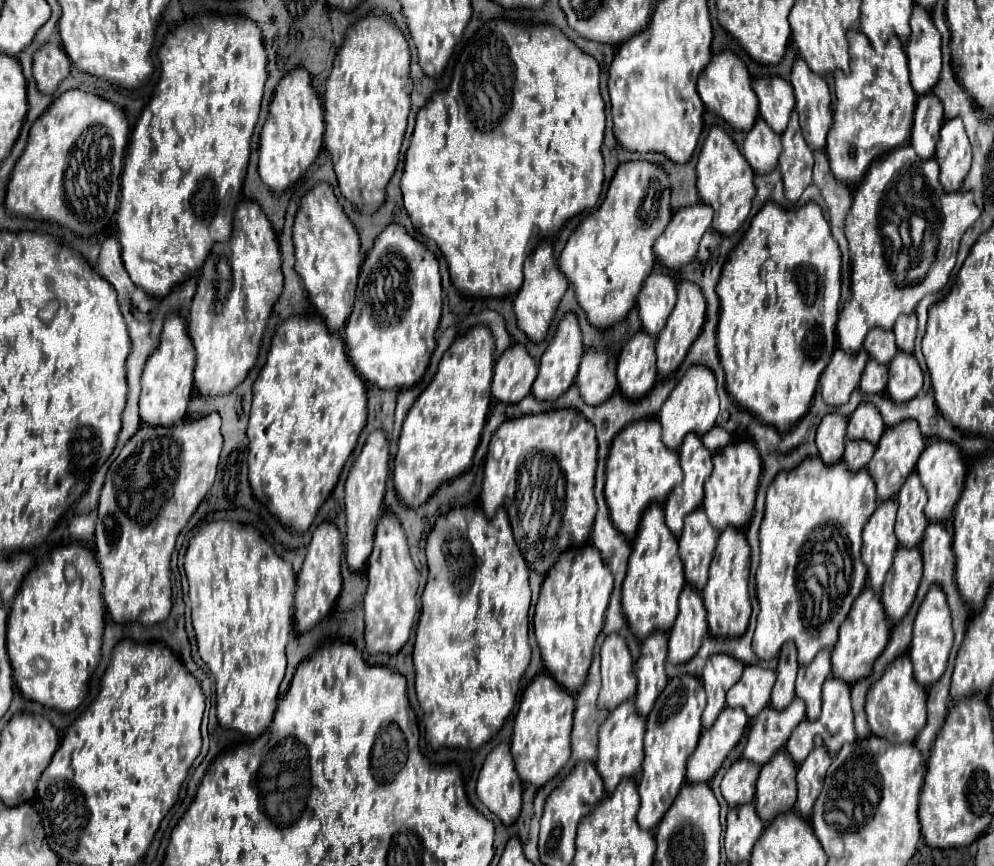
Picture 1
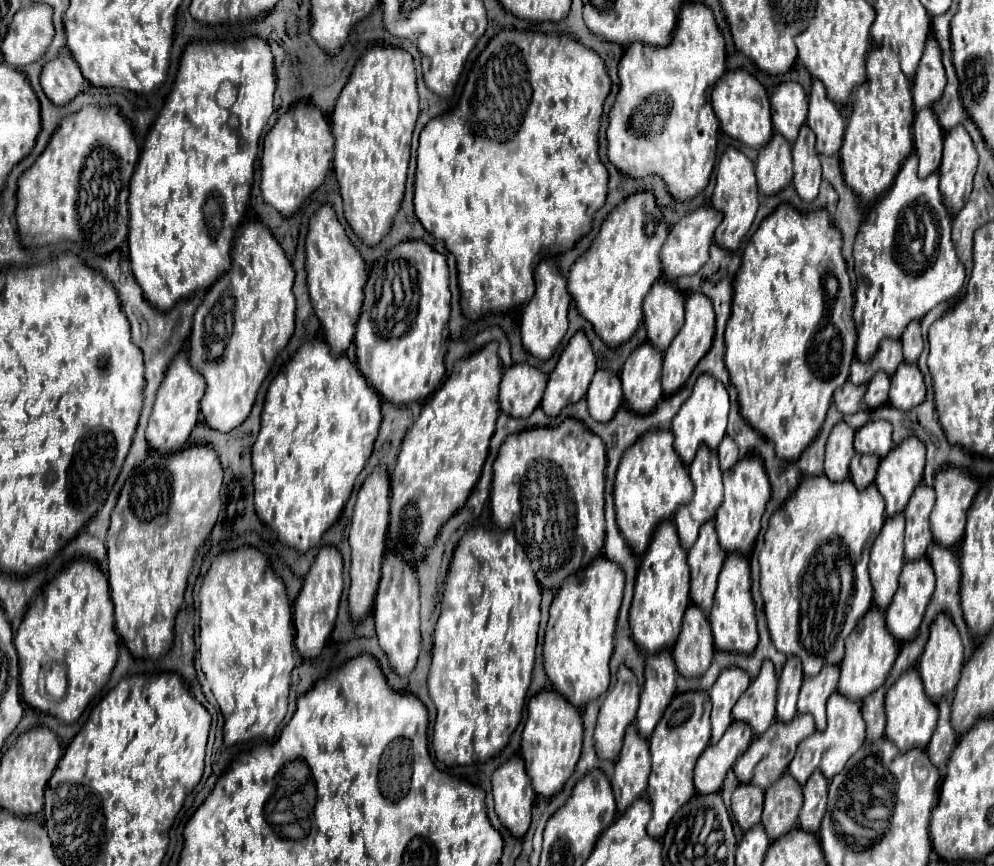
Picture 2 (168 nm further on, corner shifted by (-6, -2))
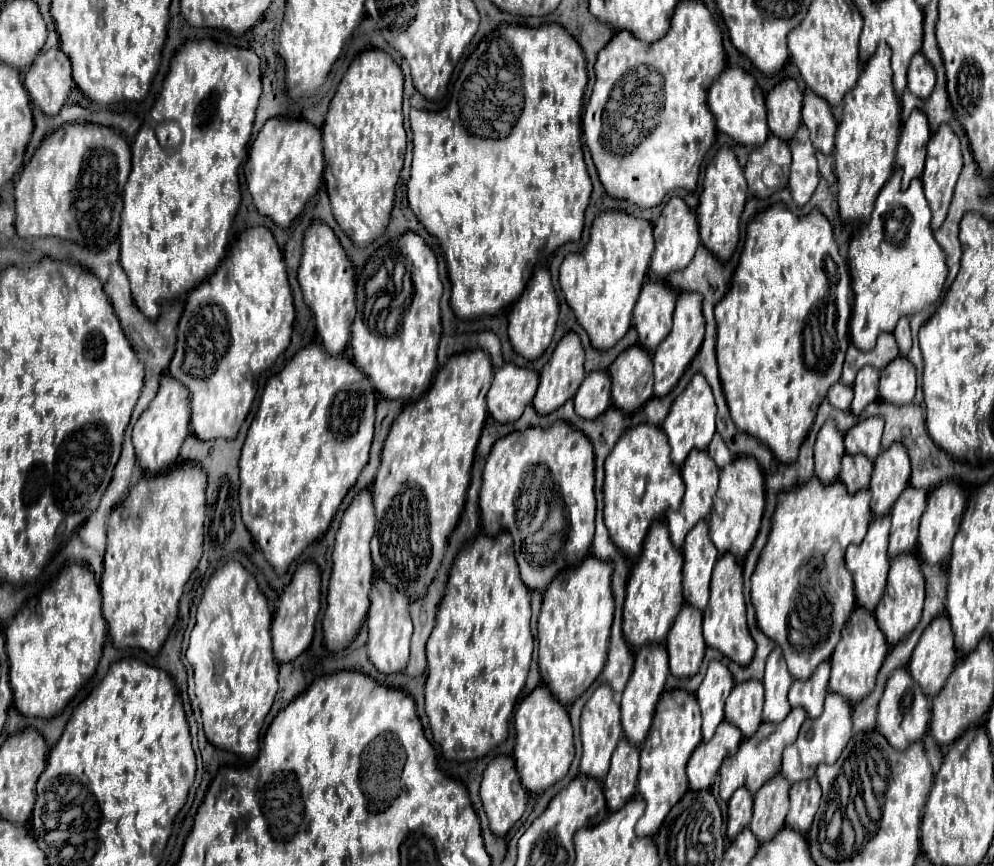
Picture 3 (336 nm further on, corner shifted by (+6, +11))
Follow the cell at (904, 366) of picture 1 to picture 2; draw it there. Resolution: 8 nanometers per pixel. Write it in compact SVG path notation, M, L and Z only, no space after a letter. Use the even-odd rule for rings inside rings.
M903 362L891 378L889 404L899 410L911 410L925 400L925 382L917 364Z

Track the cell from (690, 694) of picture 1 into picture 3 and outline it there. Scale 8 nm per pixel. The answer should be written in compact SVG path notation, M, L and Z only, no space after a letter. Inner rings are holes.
M685 689L665 691L657 703L653 723L645 743L641 745L641 771L639 771L639 793L647 803L645 815L637 823L637 835L651 837L661 827L669 809L687 791L685 765L693 749L701 743L701 709L697 697Z

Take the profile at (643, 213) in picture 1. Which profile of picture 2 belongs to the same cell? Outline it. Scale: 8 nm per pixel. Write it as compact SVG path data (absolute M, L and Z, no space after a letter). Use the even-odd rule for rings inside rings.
M647 192L623 200L601 224L591 248L573 264L567 288L579 314L591 322L597 336L617 348L627 342L643 322L643 298L661 274L661 248L669 234L661 208Z

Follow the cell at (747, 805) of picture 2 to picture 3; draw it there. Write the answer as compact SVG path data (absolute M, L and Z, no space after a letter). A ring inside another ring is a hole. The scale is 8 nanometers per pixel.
M745 787L737 789L729 799L729 815L727 815L727 835L735 839L735 835L749 825L753 811L753 793L745 791Z

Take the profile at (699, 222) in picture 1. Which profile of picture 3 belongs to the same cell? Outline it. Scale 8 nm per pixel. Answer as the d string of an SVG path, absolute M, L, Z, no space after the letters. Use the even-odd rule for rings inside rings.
M671 197L665 209L661 211L661 217L657 219L653 231L655 231L655 251L653 251L651 265L649 265L651 273L663 279L671 271L687 267L699 247L699 227L697 227L695 211L681 197Z

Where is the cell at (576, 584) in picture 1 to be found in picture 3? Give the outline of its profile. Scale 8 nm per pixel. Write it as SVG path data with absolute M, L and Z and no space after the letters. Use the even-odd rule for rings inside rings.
M589 555L577 567L561 571L543 593L543 607L537 621L539 671L543 683L563 705L571 705L599 677L605 665L615 611L611 579L613 565Z

